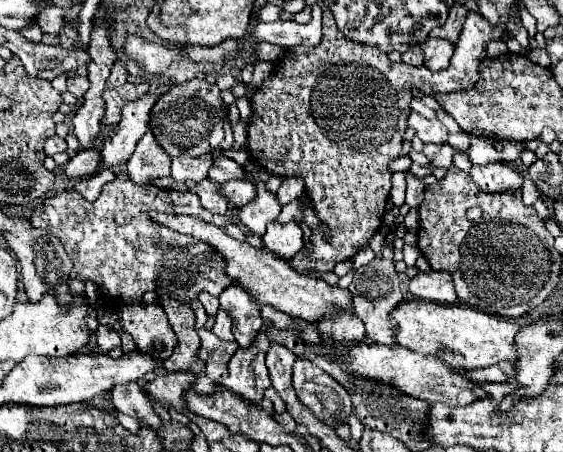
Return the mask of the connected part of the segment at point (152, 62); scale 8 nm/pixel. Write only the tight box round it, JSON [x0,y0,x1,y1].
[125,35,181,73]

